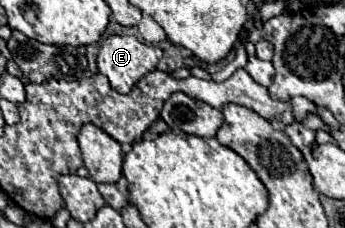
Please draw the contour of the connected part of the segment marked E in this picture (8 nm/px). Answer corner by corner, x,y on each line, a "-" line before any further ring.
109,36
101,44
97,66
117,92
129,94
137,80
157,68
157,54
135,36

